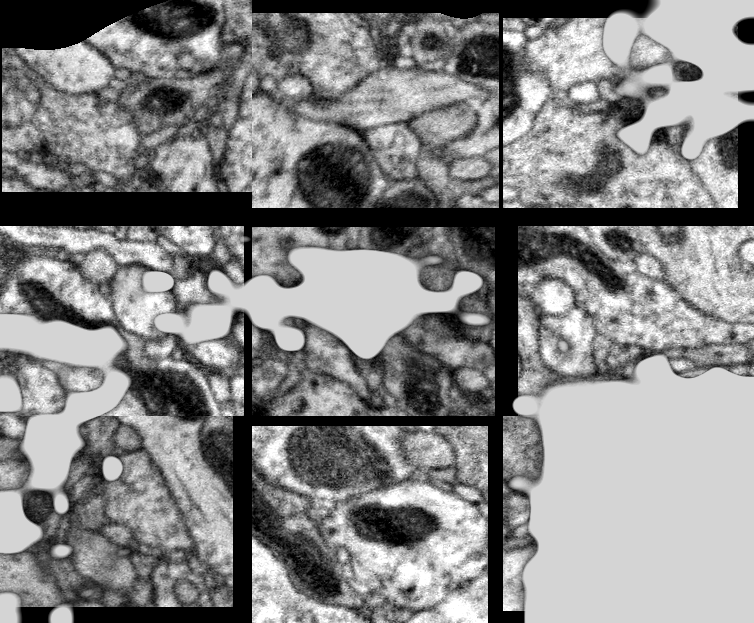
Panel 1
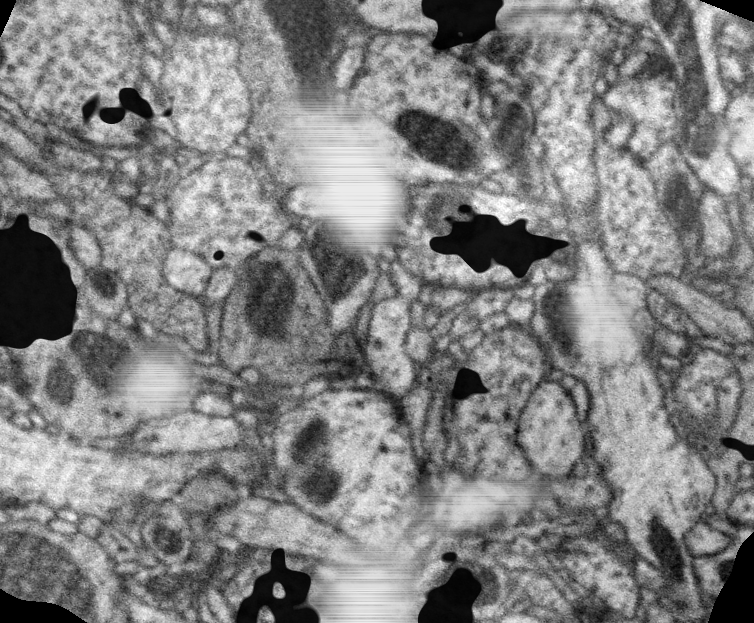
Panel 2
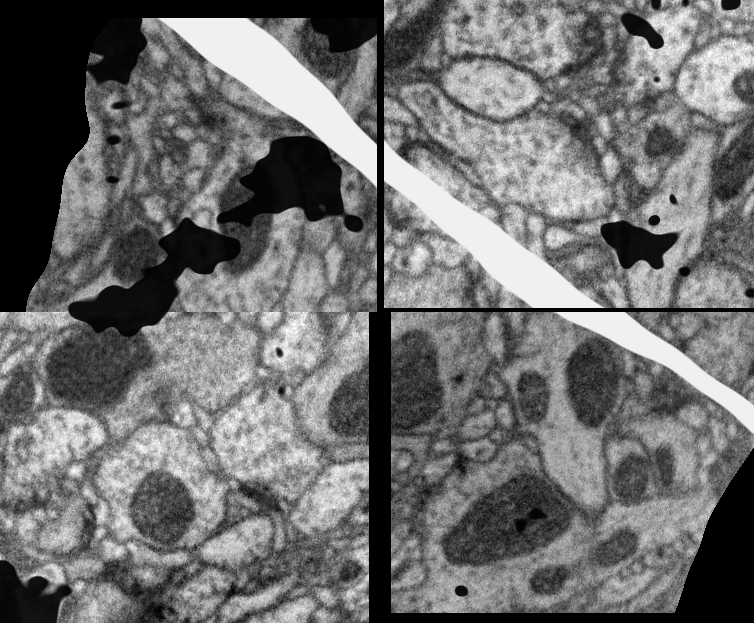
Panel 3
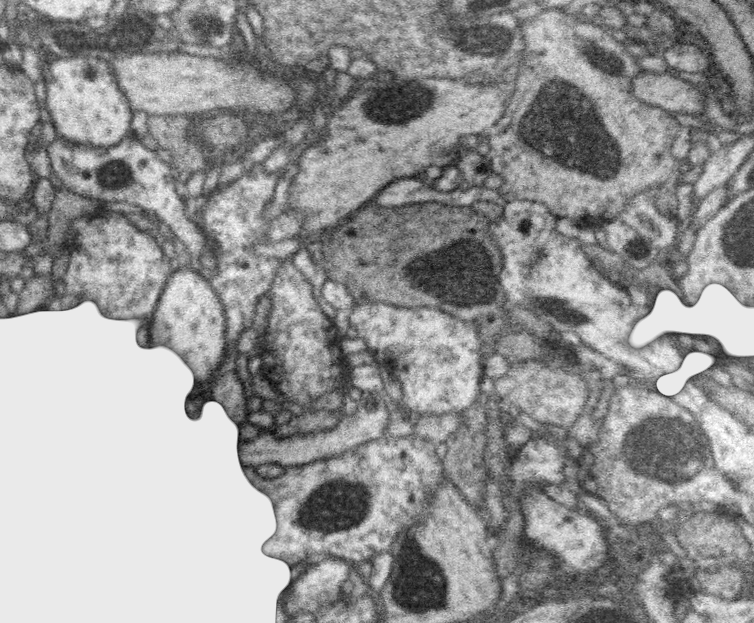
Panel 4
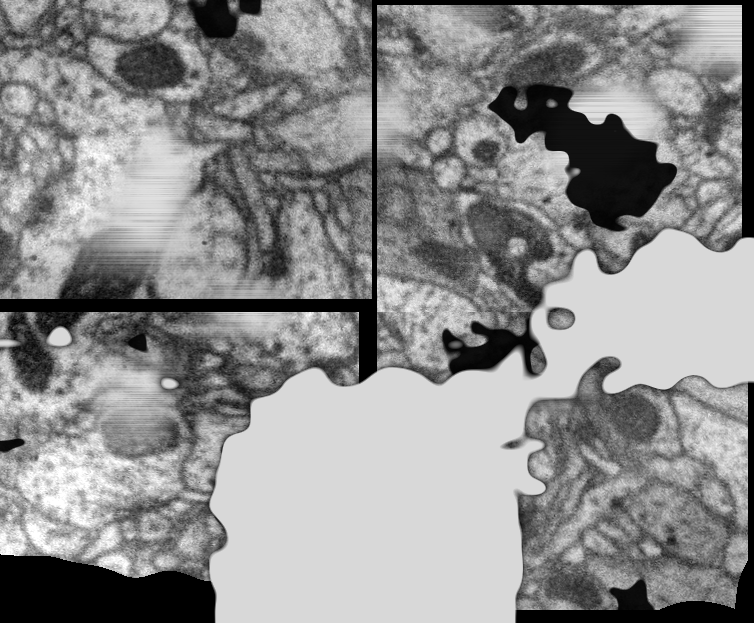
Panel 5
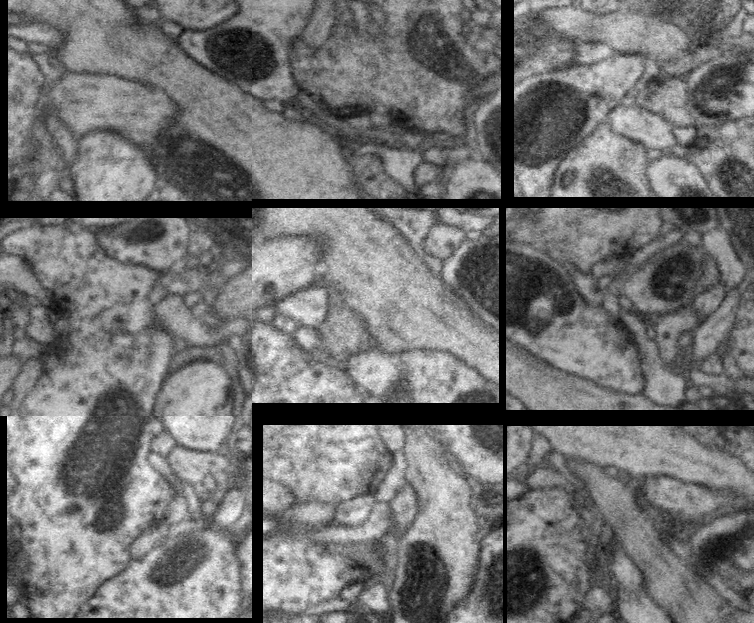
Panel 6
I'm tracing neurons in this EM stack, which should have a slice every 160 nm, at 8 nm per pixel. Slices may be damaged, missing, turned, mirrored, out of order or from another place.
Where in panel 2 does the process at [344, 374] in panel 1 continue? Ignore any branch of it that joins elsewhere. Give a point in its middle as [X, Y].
[390, 319]

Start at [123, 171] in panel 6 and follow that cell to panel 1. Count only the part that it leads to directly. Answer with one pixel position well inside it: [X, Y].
[71, 66]

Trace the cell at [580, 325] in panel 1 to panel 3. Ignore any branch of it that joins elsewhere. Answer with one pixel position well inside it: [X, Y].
[254, 441]

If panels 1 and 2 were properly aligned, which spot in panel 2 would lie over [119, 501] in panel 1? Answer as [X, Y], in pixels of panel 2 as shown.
[659, 238]

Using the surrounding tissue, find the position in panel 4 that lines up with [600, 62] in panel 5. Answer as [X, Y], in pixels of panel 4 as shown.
[568, 66]

